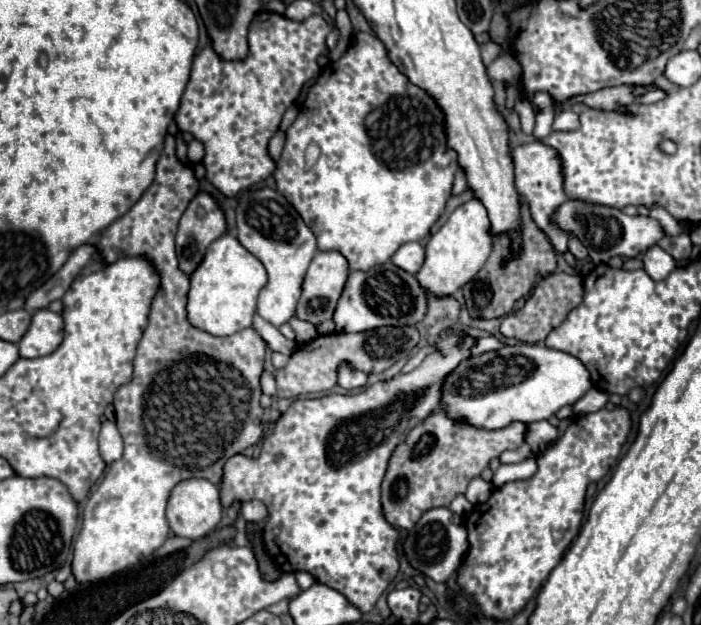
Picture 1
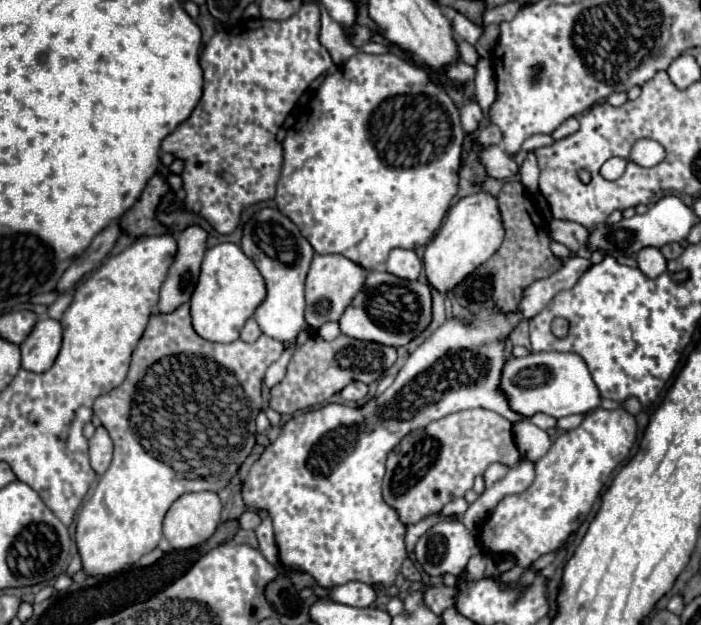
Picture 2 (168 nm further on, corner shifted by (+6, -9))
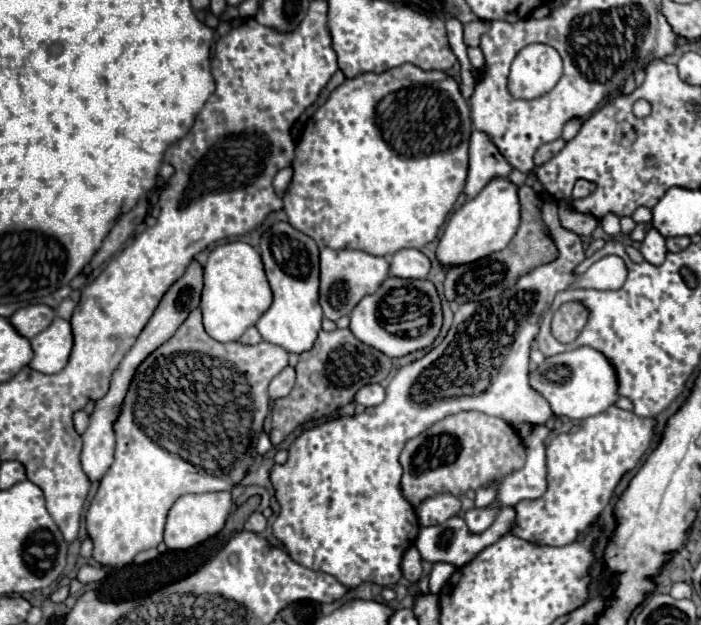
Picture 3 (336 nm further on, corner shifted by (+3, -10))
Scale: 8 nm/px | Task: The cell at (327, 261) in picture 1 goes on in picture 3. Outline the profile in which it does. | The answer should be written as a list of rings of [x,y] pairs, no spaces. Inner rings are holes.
[[[322,248],[320,250],[320,304],[324,310],[324,316],[330,320],[338,320],[344,314],[350,314],[352,308],[370,292],[376,292],[382,286],[382,280],[386,280],[390,272],[390,266],[386,258],[372,256],[368,252],[360,250],[332,250]]]

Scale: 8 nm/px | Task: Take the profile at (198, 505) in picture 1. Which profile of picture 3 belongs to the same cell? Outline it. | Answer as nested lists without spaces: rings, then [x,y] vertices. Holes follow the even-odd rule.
[[[208,492],[208,494],[184,494],[180,496],[168,512],[164,542],[170,550],[186,550],[198,546],[200,542],[216,536],[230,514],[232,494],[230,492]]]

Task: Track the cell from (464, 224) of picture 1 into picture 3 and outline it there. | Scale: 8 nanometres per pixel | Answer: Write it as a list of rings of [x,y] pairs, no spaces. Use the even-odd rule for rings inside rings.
[[[508,178],[490,180],[484,190],[458,208],[448,220],[444,234],[438,242],[436,256],[444,266],[458,266],[476,262],[492,252],[498,252],[508,246],[516,228],[520,224],[520,204],[518,204],[518,184]]]

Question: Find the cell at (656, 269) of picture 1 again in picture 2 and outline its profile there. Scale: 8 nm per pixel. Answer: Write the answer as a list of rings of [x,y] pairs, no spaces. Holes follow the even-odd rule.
[[[645,247],[643,251],[639,251],[637,263],[639,263],[639,269],[651,279],[655,279],[655,277],[663,275],[663,271],[667,271],[667,261],[661,255],[661,251],[655,247]]]

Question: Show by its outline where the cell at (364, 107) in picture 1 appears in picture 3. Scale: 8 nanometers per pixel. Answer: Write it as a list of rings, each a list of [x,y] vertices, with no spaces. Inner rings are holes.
[[[402,64],[398,68],[392,68],[390,72],[382,74],[362,74],[354,80],[346,80],[342,86],[338,86],[326,104],[322,104],[316,114],[308,120],[304,134],[300,136],[296,144],[296,158],[292,162],[294,166],[294,178],[292,184],[282,198],[284,212],[288,216],[288,222],[298,228],[300,232],[314,238],[314,242],[320,248],[352,248],[352,250],[364,250],[374,256],[392,256],[394,252],[402,248],[424,248],[428,242],[432,242],[438,236],[440,226],[444,224],[448,212],[452,210],[456,198],[464,190],[466,174],[468,174],[468,140],[472,134],[472,120],[470,120],[470,106],[460,94],[458,82],[448,76],[446,72],[424,72],[418,66]]]

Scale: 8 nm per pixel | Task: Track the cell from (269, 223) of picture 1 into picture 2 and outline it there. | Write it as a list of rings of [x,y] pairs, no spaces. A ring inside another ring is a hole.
[[[265,207],[257,211],[245,225],[243,225],[243,237],[241,237],[241,249],[243,253],[255,263],[259,273],[265,279],[267,285],[267,297],[265,301],[255,309],[253,319],[257,321],[259,329],[285,343],[293,343],[297,333],[307,327],[303,313],[305,313],[305,299],[303,299],[303,283],[305,275],[309,271],[309,263],[315,255],[309,241],[299,233],[295,223],[287,219],[277,209]]]

